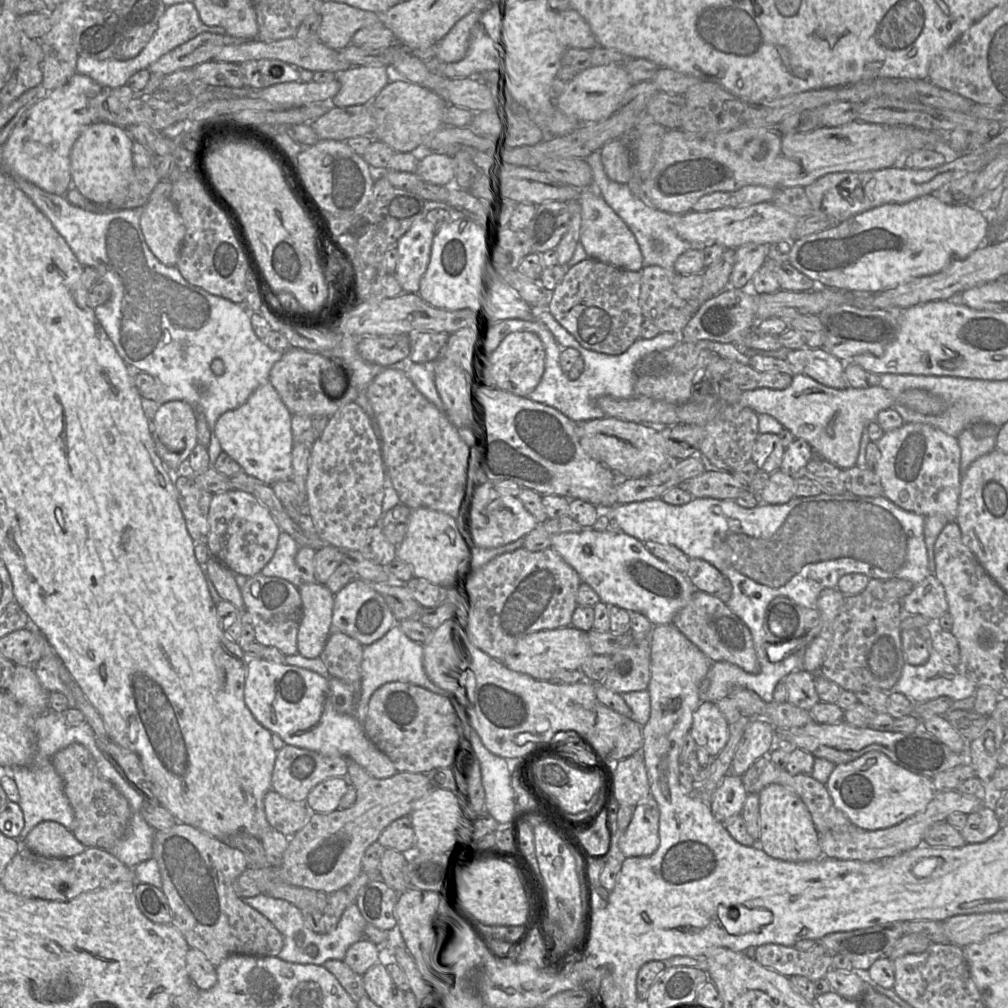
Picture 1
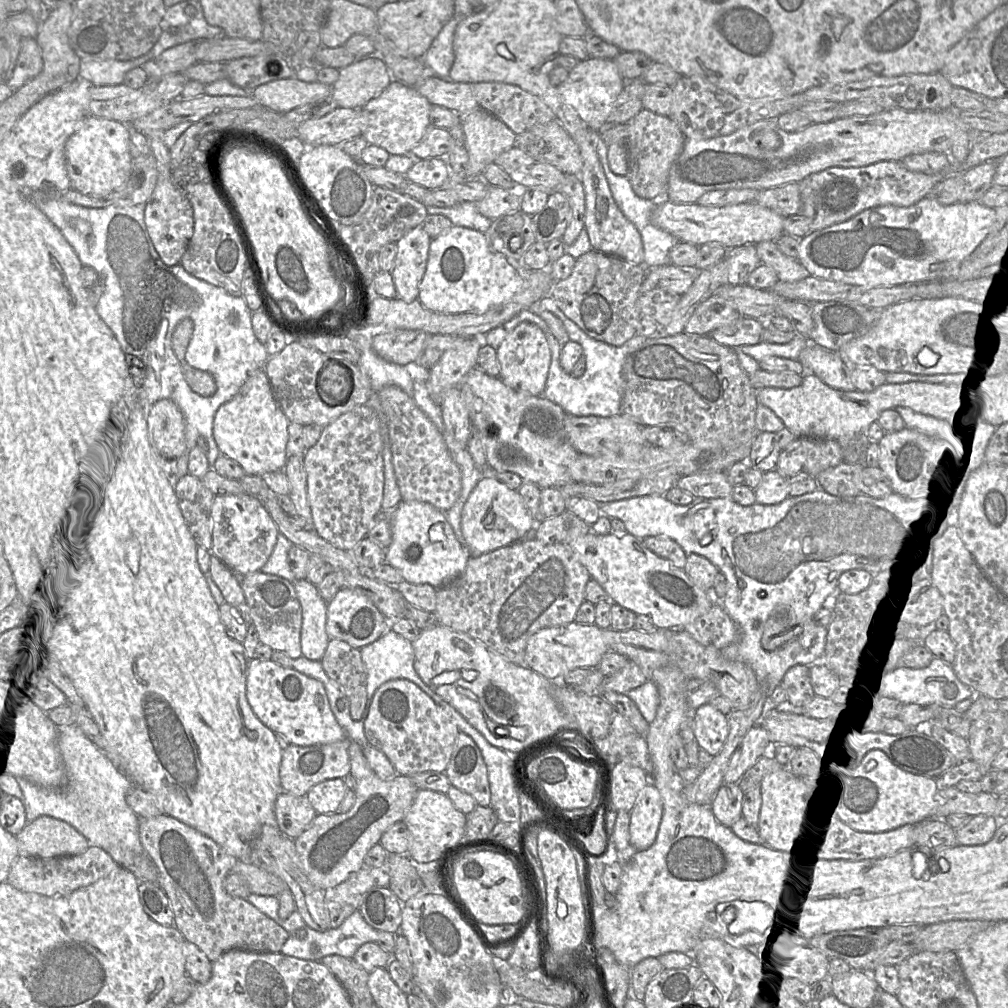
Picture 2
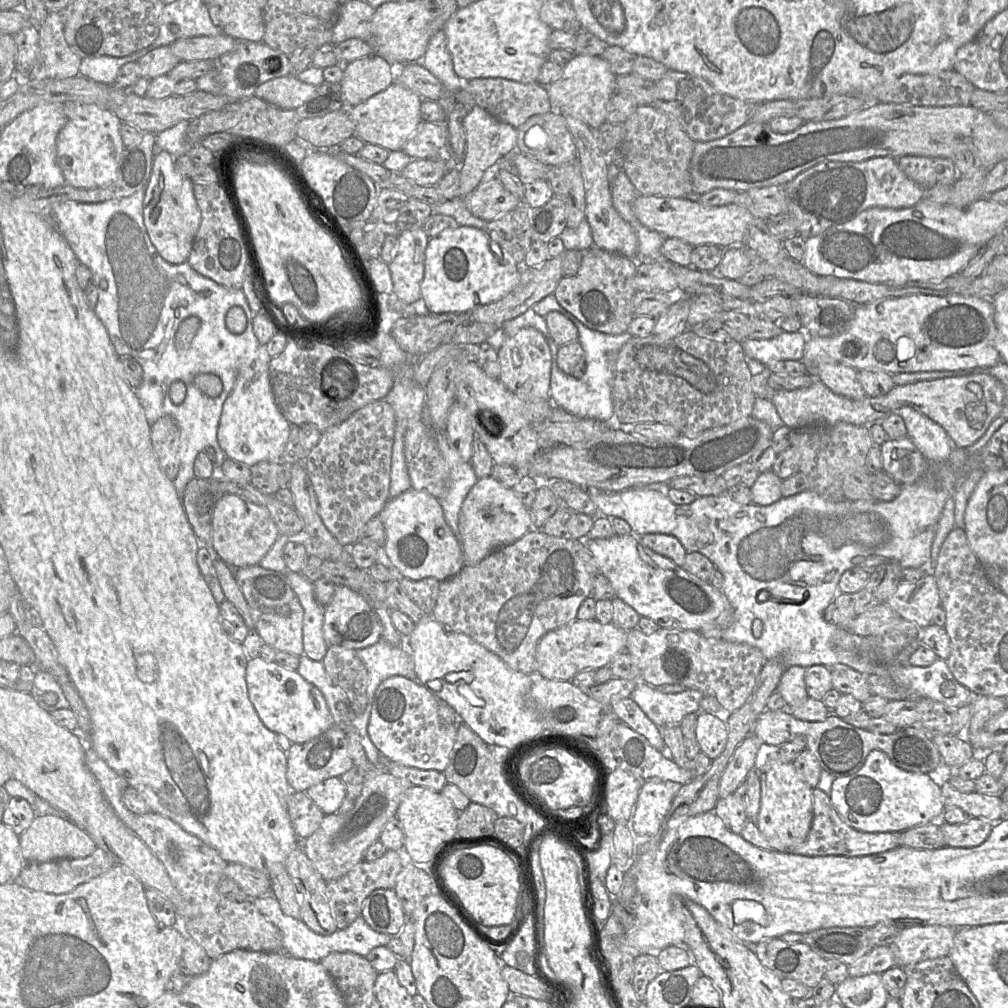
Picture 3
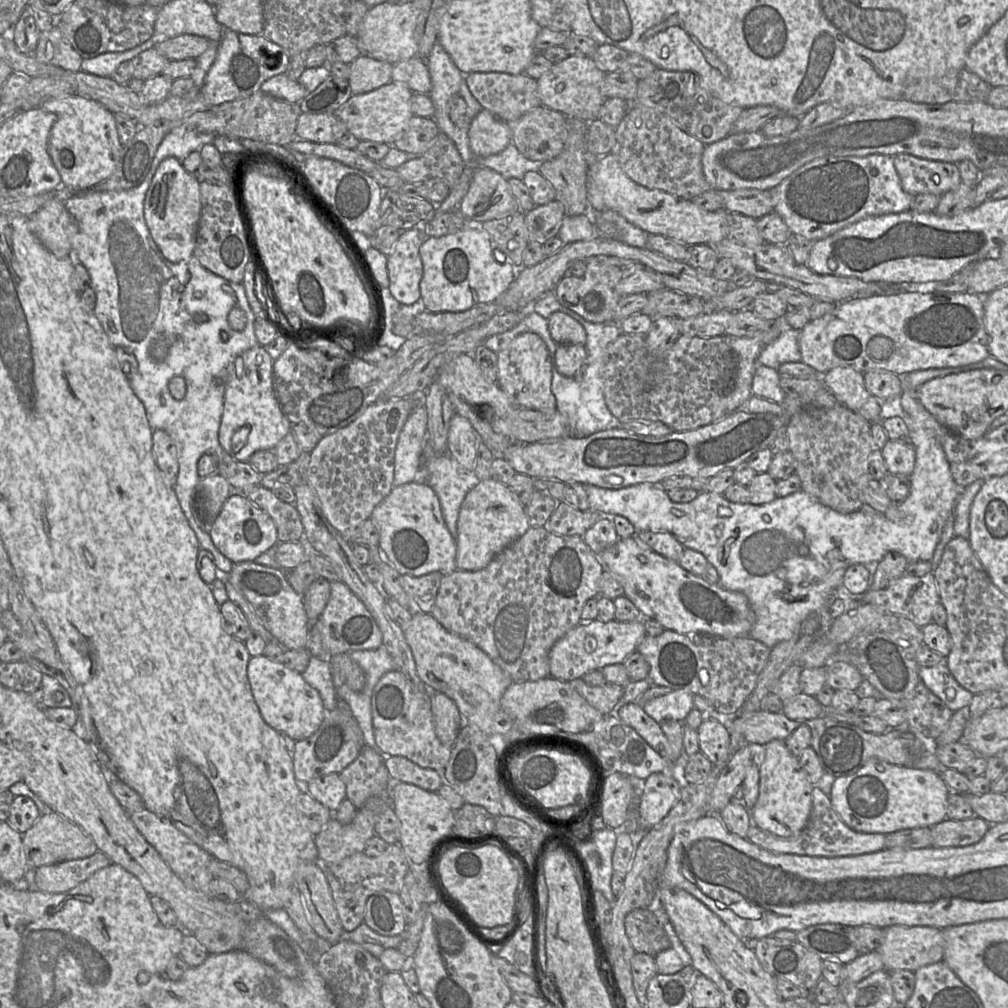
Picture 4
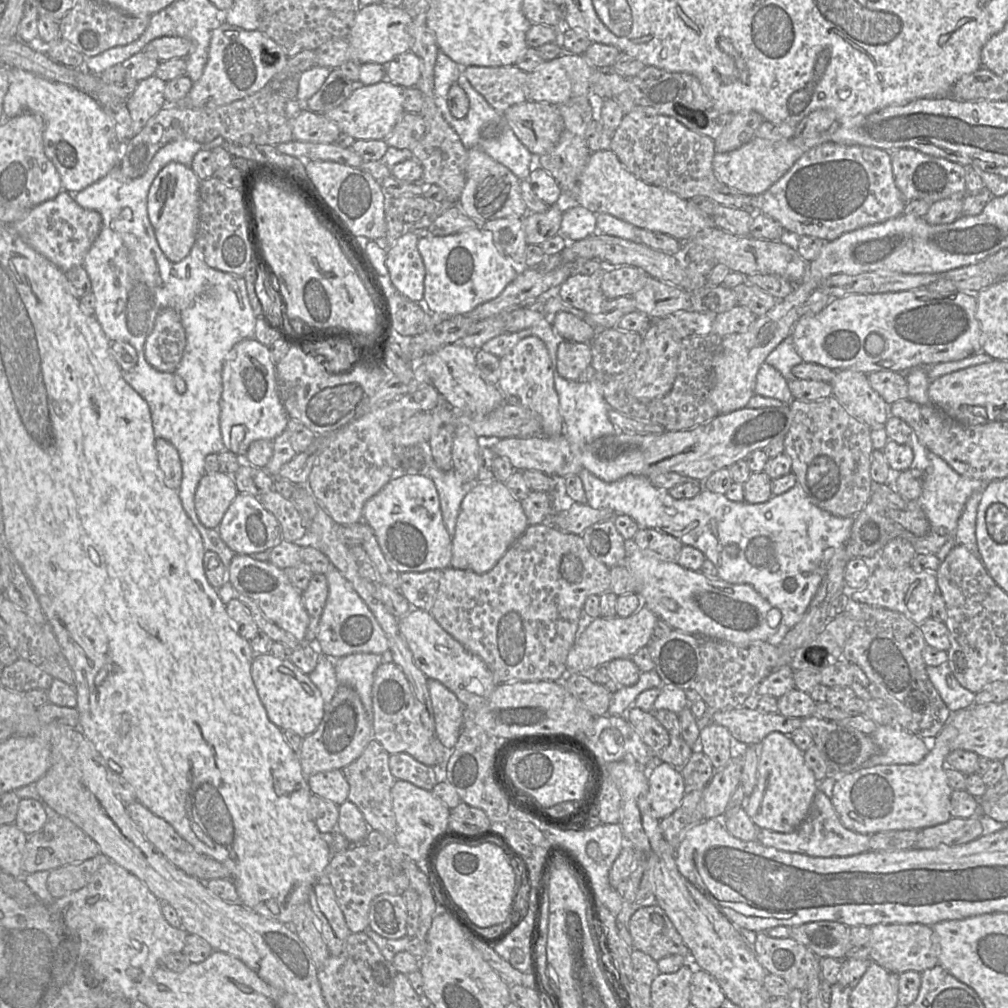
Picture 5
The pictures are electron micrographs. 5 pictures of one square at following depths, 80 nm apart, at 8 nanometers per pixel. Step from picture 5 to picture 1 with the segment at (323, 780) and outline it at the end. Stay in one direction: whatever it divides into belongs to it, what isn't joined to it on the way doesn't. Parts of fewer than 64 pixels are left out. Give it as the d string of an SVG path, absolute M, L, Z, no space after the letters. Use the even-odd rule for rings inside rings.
M332 777L316 785L308 794L306 804L312 813L328 814L338 810L349 785L345 777Z

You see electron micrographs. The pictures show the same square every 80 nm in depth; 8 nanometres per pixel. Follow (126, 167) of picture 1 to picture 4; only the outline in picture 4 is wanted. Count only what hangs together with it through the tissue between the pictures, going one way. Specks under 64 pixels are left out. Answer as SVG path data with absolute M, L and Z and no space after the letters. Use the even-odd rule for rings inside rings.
M79 95L50 99L42 103L40 107L57 116L50 132L47 151L64 186L75 192L84 192L113 174L120 161L123 145L118 137L115 115L110 110L95 100Z

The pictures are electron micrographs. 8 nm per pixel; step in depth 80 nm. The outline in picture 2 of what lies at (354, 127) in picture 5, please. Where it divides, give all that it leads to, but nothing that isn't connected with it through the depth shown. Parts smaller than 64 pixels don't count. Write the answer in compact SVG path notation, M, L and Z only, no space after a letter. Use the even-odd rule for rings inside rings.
M392 80L386 89L361 108L365 117L362 137L369 145L381 147L390 155L410 155L428 131L431 108L431 103L415 88Z

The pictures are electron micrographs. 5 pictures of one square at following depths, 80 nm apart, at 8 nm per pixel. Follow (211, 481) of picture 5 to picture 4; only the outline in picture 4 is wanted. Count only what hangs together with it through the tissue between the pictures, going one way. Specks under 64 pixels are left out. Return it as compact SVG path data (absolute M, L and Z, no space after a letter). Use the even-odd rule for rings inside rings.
M217 472L200 478L196 489L195 509L206 525L213 525L232 491L227 479Z

